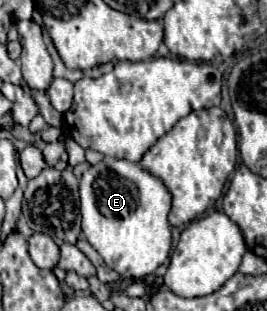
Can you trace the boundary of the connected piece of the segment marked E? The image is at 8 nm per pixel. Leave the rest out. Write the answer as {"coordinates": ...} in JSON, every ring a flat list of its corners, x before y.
{"coordinates":[[104,159,84,171,80,177,82,233,86,241,100,253,106,265,124,279,142,279,154,273,168,259,172,247,172,233,168,223,170,207,172,195,168,187,140,163,130,163,126,159]]}

